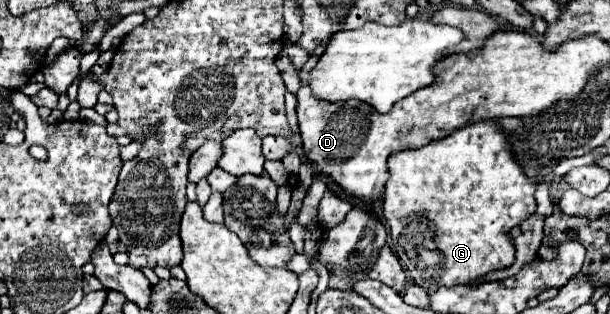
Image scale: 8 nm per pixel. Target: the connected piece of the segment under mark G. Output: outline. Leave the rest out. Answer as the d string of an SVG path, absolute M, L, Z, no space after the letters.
M487 119L487 121L479 121L479 123L469 123L461 129L457 129L455 133L443 137L443 139L435 139L431 143L427 143L425 147L419 149L403 149L403 151L395 151L389 157L389 181L385 185L385 193L383 193L383 215L389 223L389 235L391 235L391 249L393 253L401 259L401 263L407 267L407 271L411 273L413 281L417 285L421 285L427 291L435 291L435 287L447 285L471 285L471 281L475 277L487 275L489 271L495 269L503 269L509 267L515 261L515 245L513 245L513 237L511 237L511 229L515 225L521 225L537 207L535 203L535 179L529 179L523 173L523 167L517 163L515 155L511 153L511 143L507 141L507 135L503 133L503 127L495 121L495 119Z

